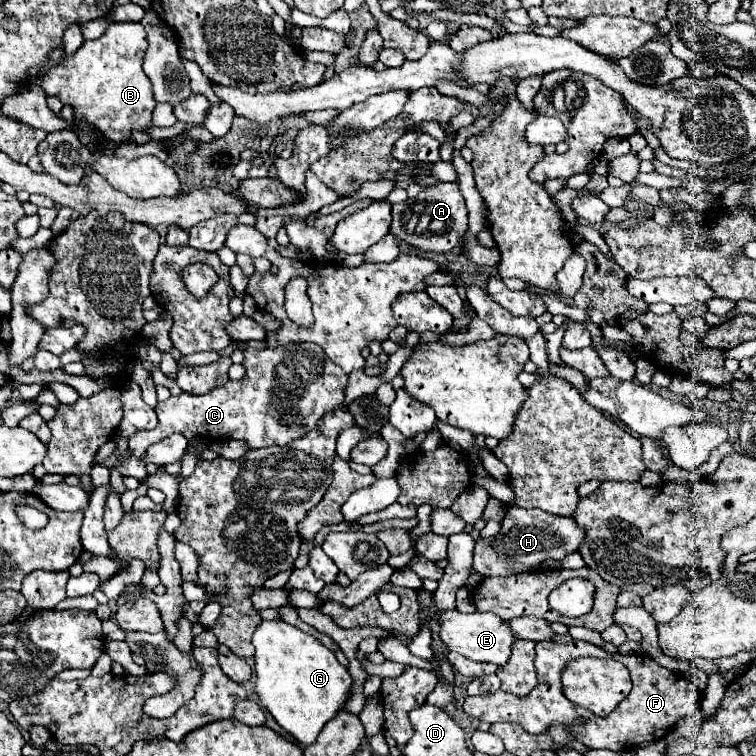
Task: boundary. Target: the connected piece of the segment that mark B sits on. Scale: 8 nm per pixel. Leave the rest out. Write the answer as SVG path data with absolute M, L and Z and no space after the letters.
M109 23L99 39L85 41L65 65L51 67L41 87L47 95L57 95L61 103L73 105L75 119L93 123L115 143L127 143L133 131L153 125L153 109L157 105L151 81L141 69L145 49L147 31L141 23Z

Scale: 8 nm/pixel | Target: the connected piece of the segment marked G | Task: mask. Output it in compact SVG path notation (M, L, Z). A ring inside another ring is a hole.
M261 621L251 643L255 647L257 695L263 707L297 743L315 743L323 725L343 709L353 683L349 671L321 641L285 621Z

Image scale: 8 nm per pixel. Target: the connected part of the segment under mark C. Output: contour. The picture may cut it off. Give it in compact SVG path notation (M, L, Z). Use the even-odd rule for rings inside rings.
M295 343L277 349L245 349L247 375L241 381L229 381L219 389L211 389L205 395L169 397L157 403L155 413L159 423L151 431L137 431L129 437L131 455L119 461L117 471L121 475L145 477L143 455L149 445L169 437L171 433L183 433L187 439L195 435L217 441L221 439L243 439L249 447L271 447L287 445L311 431L315 423L327 413L341 405L343 389L347 385L347 373L327 359L325 351L315 343Z

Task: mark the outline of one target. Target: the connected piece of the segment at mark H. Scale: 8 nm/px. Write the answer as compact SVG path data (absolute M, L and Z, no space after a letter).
M517 505L507 507L507 515L503 519L501 531L497 533L497 541L479 539L475 543L473 553L473 569L483 577L507 577L523 571L541 569L541 565L549 559L563 559L565 555L579 549L583 541L583 529L575 525L573 517L559 517L539 509L521 509Z

